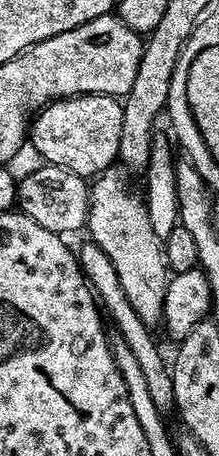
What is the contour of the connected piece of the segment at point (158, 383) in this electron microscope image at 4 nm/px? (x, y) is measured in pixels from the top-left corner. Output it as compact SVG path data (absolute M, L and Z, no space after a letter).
M85 241L81 251L79 247L76 256L81 265L81 271L94 296L99 300L104 314L108 320L110 317L117 326L116 334L121 335L123 341L127 341L131 353L135 353L135 357L139 361L139 369L143 372L143 378L147 380L147 390L151 401L155 401L155 409L159 409L163 413L169 413L169 410L172 412L175 407L175 389L170 368L167 366L167 359L161 356L161 351L157 348L152 333L149 332L152 331L150 324L144 323L139 317L139 313L135 313L135 309L131 309L131 301L127 301L127 293L123 293L123 285L119 285L119 273L115 273L115 265L111 265L111 259L107 257L107 253L103 253L103 249L99 249L99 245L92 241Z

